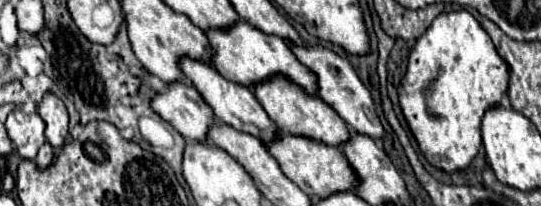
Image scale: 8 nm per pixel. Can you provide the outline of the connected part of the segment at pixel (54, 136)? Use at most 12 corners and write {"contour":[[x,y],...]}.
{"contour":[[46,93],[36,113],[46,123],[46,139],[62,147],[68,135],[64,101]]}

